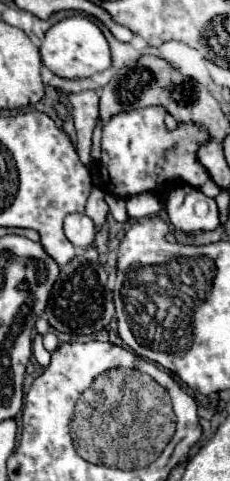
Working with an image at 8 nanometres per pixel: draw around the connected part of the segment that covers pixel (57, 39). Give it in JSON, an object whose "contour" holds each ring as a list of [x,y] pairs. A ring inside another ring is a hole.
{"contour":[[[69,17],[53,25],[41,43],[43,65],[63,79],[85,79],[111,67],[109,45],[101,29],[87,17]]]}

